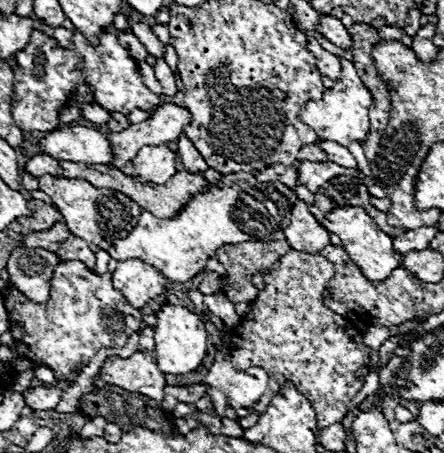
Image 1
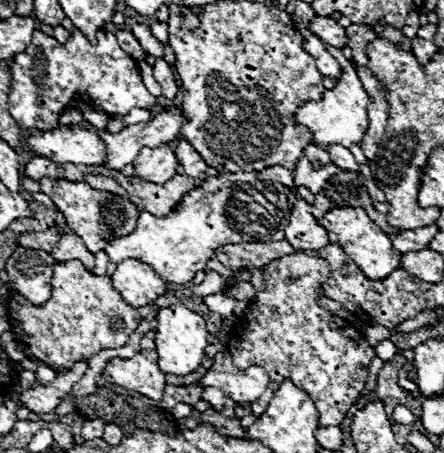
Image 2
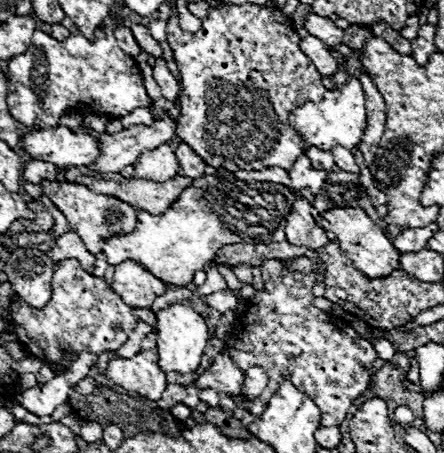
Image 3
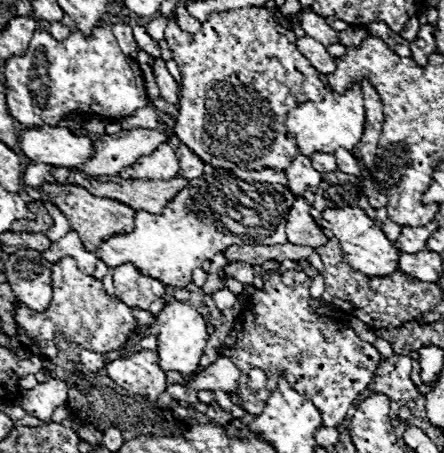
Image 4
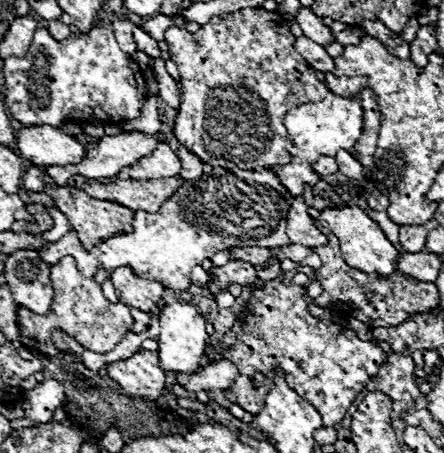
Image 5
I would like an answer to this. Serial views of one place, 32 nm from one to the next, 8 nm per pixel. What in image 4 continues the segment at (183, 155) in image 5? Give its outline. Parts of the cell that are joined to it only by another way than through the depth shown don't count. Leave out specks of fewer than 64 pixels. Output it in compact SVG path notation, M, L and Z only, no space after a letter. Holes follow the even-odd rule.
M180 144L178 150L176 150L176 156L180 160L180 166L182 166L182 176L192 180L192 178L200 178L204 174L204 162L186 146L186 144Z

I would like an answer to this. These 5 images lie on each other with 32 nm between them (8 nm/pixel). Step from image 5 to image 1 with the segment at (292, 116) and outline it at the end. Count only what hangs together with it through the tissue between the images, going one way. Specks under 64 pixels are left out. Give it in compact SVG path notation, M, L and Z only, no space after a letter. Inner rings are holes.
M317 31L304 32L306 32L307 36L316 38L324 49L329 52L334 52L334 54L340 54L342 72L340 72L340 76L338 76L334 88L328 88L328 90L324 92L324 98L322 98L322 100L318 100L318 102L308 102L308 104L304 106L304 110L300 112L300 118L302 118L312 130L316 130L318 140L320 140L320 138L336 140L338 144L344 144L344 146L348 146L352 140L364 140L364 138L368 136L368 132L370 132L368 110L370 110L370 106L374 104L372 92L364 86L362 78L358 76L356 68L352 66L352 62L344 60L344 50L332 44Z

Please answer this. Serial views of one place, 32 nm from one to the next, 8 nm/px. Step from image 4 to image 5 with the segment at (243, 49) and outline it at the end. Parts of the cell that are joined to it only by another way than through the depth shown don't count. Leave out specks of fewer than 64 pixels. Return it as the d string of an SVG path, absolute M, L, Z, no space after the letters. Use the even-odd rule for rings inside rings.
M242 8L242 10L236 10L232 14L224 14L224 16L212 16L208 24L204 24L196 34L190 34L190 32L184 32L180 30L178 26L172 26L168 28L166 32L166 42L168 42L168 50L170 50L170 58L178 64L178 70L180 70L180 112L176 116L176 124L174 124L174 136L178 138L178 142L182 146L186 146L192 154L196 154L202 162L210 164L210 166L238 166L238 168L244 168L244 170L258 170L258 168L270 168L270 166L286 166L290 160L292 160L292 154L290 154L290 148L292 148L292 140L282 124L288 108L294 108L294 106L300 106L304 102L320 102L326 94L328 94L328 88L324 82L320 82L316 76L314 76L314 70L308 68L308 62L294 50L294 40L296 36L290 32L290 24L288 20L278 12L270 12L270 10L264 10L264 8Z

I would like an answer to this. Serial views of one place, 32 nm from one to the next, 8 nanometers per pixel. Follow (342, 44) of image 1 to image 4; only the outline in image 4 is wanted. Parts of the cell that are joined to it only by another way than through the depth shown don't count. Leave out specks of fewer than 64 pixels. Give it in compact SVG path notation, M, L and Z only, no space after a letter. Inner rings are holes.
M304 10L304 12L302 12L302 28L304 28L304 32L306 32L308 36L320 40L324 46L330 46L330 44L340 42L340 40L338 40L338 34L340 34L340 32L336 32L336 30L326 22L326 18L316 16L312 10Z

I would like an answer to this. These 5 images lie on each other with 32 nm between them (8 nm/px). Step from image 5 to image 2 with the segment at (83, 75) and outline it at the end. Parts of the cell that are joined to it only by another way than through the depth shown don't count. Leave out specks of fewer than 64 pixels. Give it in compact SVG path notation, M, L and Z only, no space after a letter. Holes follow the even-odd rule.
M36 30L28 48L14 56L12 64L12 90L10 90L10 114L22 130L46 132L58 128L60 114L72 106L76 96L84 92L92 106L112 114L126 116L132 108L152 110L156 96L152 96L142 84L136 62L120 48L116 36L108 30L98 32L98 42L90 44L74 30L66 44L56 42L52 36Z

